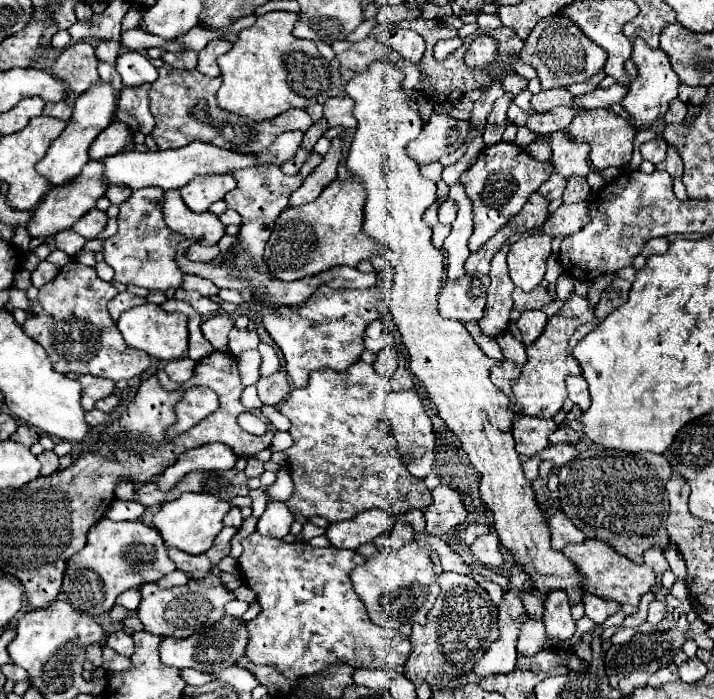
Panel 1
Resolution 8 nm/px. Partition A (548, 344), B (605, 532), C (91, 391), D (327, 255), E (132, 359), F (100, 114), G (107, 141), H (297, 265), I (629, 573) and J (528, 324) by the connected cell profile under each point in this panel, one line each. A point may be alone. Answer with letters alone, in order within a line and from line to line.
A
B
C
D H
E
F
G
I
J

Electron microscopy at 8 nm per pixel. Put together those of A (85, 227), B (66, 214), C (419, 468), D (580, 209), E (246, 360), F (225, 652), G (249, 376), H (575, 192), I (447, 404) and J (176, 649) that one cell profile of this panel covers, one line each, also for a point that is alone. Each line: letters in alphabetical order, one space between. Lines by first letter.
A
B
C
D
E G
F J
H
I

